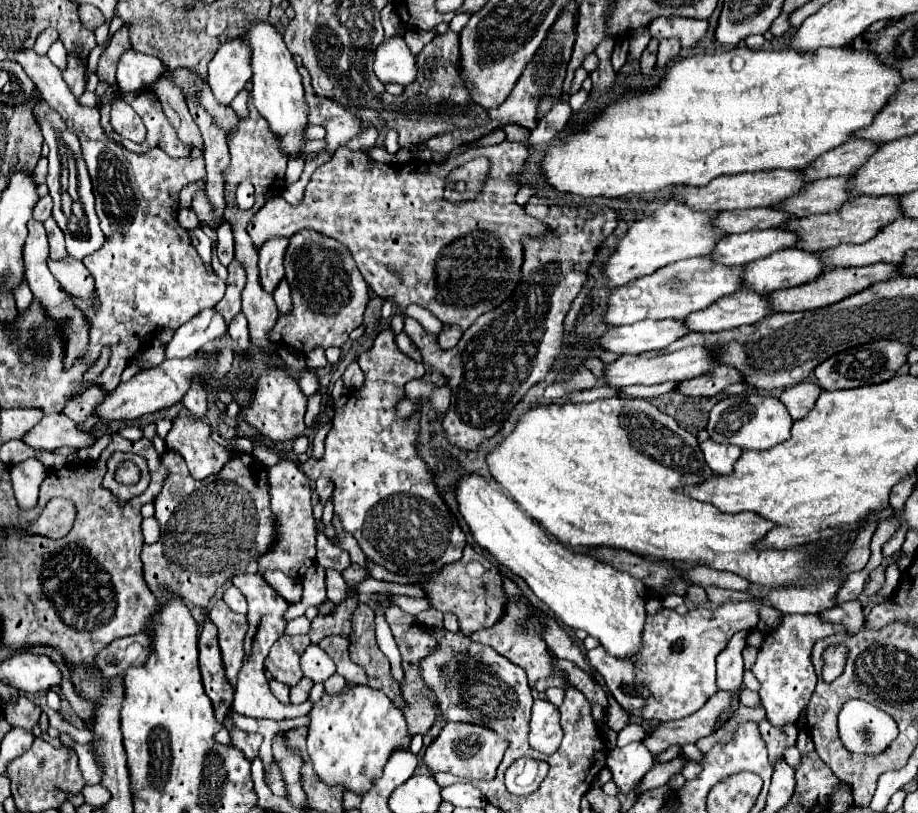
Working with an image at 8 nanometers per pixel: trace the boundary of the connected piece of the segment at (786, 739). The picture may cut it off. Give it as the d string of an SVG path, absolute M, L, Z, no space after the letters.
M766 720L760 722L760 734L766 742L768 754L770 754L770 762L774 764L778 758L782 758L782 752L790 746L796 744L796 736L798 736L798 726L796 724L786 724L786 726L772 726Z

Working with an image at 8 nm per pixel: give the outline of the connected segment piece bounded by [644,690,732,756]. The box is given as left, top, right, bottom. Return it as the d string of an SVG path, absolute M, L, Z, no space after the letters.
M718 692L714 694L698 712L692 716L686 716L682 720L662 722L658 724L652 734L644 740L644 746L650 750L652 756L662 754L670 746L684 746L694 744L698 738L710 736L716 724L716 718L720 712L732 712L730 710L730 694Z

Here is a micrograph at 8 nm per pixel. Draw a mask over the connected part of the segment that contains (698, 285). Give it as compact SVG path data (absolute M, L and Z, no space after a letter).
M708 256L688 258L682 262L674 262L670 266L664 266L662 270L656 270L654 274L646 278L638 278L636 282L628 282L626 286L620 286L610 294L608 308L602 316L602 320L610 326L622 326L622 324L634 324L638 320L664 320L674 318L682 320L686 314L694 310L704 310L706 306L714 304L718 298L732 294L734 290L742 288L740 278L740 266L738 268L726 268L714 264Z

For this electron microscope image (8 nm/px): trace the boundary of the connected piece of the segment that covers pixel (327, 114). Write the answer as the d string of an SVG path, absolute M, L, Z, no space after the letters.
M300 66L300 74L304 80L304 90L306 90L306 100L310 102L310 116L308 116L308 124L320 124L326 128L326 140L328 146L326 150L336 150L338 146L346 144L352 136L356 136L360 130L358 126L362 124L362 120L348 112L340 102L330 100L330 98L320 98L314 94L312 84L310 84L310 74L304 66Z

